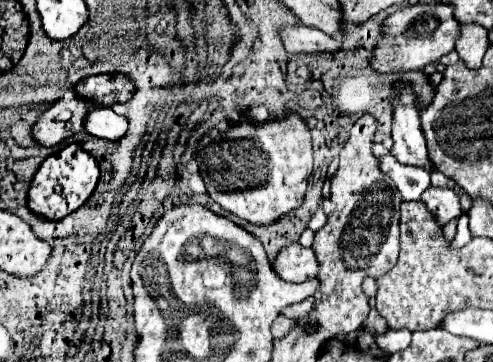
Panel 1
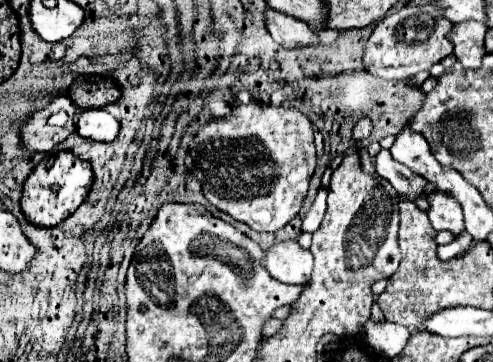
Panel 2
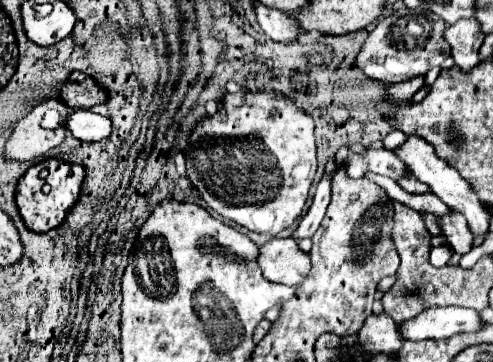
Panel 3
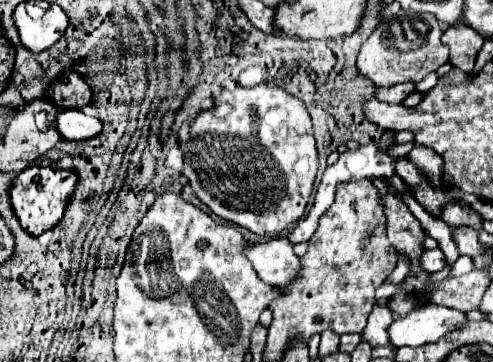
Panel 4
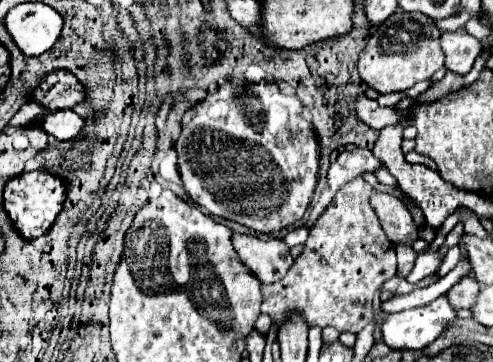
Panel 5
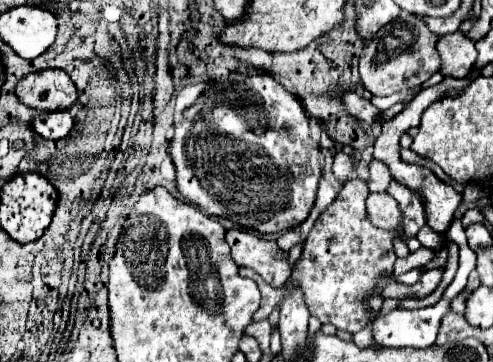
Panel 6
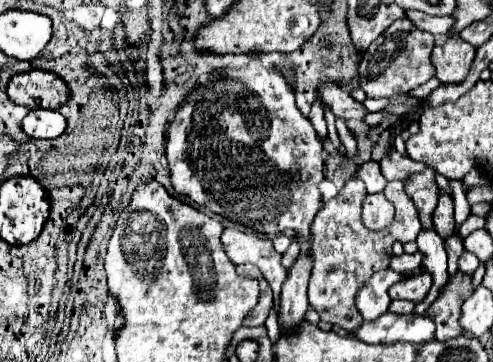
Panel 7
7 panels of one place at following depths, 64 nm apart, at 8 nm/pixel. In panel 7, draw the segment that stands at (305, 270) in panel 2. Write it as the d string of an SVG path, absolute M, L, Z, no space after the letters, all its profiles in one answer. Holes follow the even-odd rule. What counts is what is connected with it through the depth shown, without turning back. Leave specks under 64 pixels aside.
M226 228L220 236L224 252L232 260L232 264L254 264L260 268L264 278L268 280L274 296L274 309L279 311L280 288L286 278L286 268L280 264L280 254L274 250L272 240L254 236L252 232L242 232L234 228Z

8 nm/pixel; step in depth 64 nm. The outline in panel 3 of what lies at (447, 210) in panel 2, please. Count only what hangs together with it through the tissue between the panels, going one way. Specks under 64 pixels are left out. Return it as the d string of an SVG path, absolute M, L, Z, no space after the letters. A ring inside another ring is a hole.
M452 210L452 214L438 218L442 228L444 228L444 236L446 240L452 244L454 252L458 254L466 254L472 250L474 244L474 234L468 228L468 222L464 220L464 216L460 216L456 210Z

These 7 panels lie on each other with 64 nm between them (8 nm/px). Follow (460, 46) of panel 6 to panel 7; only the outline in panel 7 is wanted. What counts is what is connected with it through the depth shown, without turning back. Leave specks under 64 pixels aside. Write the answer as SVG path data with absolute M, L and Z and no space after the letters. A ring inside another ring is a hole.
M450 36L444 46L436 46L432 52L432 66L440 84L462 82L470 70L476 48L458 36Z

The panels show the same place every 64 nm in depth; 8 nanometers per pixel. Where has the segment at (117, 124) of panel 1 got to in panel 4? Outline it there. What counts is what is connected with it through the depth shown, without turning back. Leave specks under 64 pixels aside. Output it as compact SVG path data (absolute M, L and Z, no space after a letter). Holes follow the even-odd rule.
M62 110L54 120L54 128L60 132L62 140L86 140L102 130L102 122L78 110Z

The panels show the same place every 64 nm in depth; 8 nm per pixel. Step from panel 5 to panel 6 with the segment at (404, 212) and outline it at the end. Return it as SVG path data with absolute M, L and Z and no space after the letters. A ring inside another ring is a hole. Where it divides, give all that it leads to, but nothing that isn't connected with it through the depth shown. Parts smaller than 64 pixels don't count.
M386 192L370 194L366 198L366 212L370 222L382 230L396 230L402 218L398 202Z

